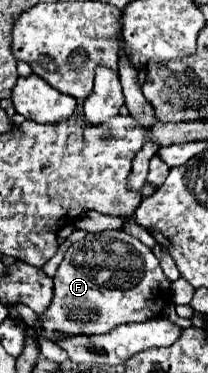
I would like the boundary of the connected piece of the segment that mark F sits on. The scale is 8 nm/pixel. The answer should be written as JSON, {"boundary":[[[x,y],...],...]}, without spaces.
{"boundary":[[[126,231],[88,233],[66,251],[54,275],[54,297],[46,313],[38,315],[38,327],[48,341],[74,335],[100,335],[122,323],[154,319],[168,303],[170,281],[154,253],[142,241]]]}

